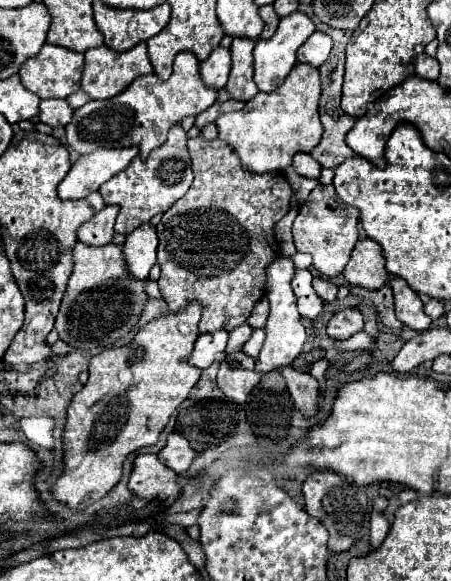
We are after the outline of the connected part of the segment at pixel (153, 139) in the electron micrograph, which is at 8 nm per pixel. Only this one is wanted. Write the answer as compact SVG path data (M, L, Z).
M190 52L176 54L174 72L168 80L160 80L156 74L136 78L122 94L108 100L92 100L74 112L72 122L66 126L68 146L78 154L90 154L96 148L122 148L138 146L140 158L166 142L166 134L174 124L180 124L186 116L198 116L210 108L218 98L214 86L206 86L200 78L200 62Z

